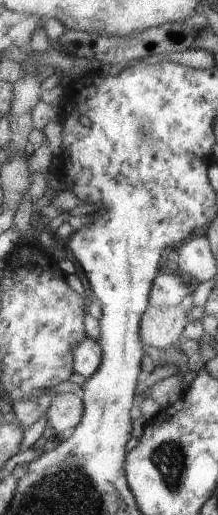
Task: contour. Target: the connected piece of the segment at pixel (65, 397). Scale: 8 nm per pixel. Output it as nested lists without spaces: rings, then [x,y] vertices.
[[[74,393],[58,394],[48,410],[49,423],[56,436],[70,438],[77,426],[83,421],[84,399]]]

